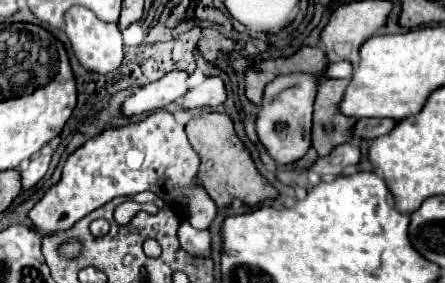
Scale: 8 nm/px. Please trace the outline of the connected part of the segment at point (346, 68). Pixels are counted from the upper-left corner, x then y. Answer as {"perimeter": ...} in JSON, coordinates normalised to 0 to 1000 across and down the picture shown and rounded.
{"perimeter":[[[742,223],[728,251],[724,251],[724,272],[728,279],[773,279],[773,272],[787,272],[791,258],[791,230],[787,223]]]}

